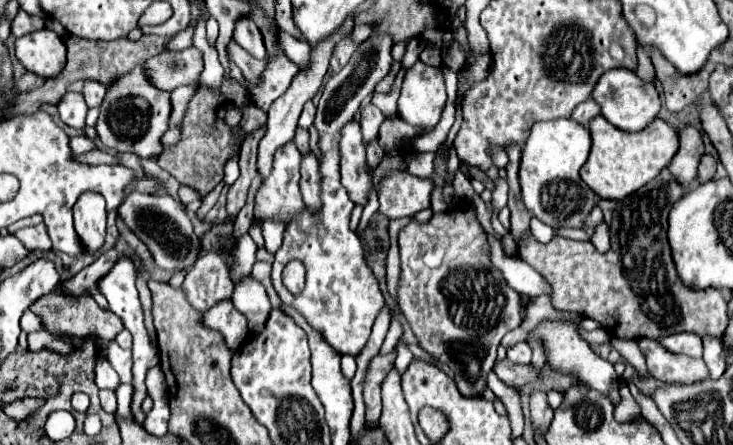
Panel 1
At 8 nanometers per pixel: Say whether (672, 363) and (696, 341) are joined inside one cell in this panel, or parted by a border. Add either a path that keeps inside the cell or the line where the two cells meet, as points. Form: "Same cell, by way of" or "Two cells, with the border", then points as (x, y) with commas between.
Two cells, with the border (660, 341), (660, 344), (670, 352), (685, 354), (695, 359), (703, 359)

